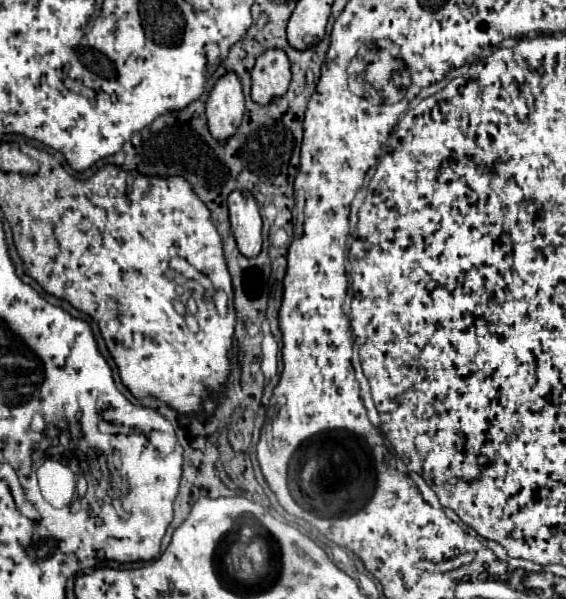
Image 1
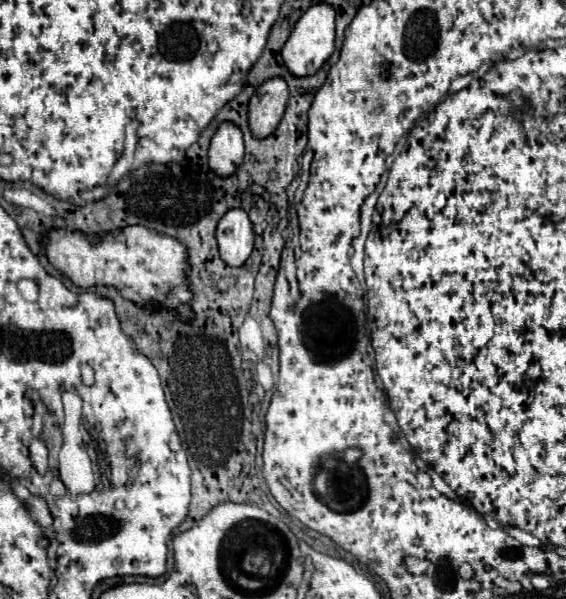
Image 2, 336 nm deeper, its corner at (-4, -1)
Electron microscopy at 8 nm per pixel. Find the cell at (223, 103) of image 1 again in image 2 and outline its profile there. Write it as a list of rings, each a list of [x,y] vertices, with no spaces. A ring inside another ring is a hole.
[[[223,122],[211,138],[209,166],[219,176],[231,176],[243,162],[243,134],[233,122]]]

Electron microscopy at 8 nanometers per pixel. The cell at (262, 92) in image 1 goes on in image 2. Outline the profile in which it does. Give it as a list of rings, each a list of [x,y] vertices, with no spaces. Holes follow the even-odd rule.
[[[273,76],[273,80],[265,80],[265,84],[257,86],[249,100],[249,128],[255,138],[265,138],[275,132],[285,112],[287,98],[289,88],[281,76]]]

